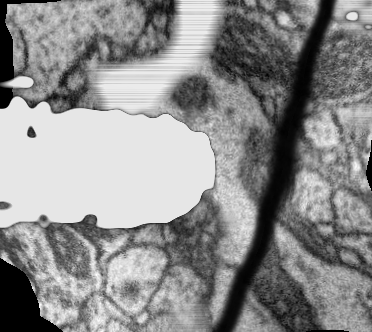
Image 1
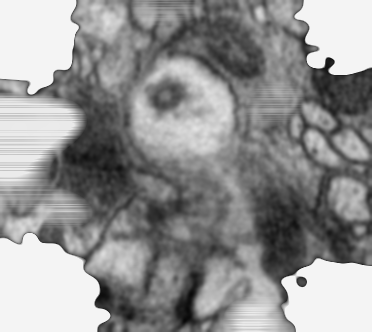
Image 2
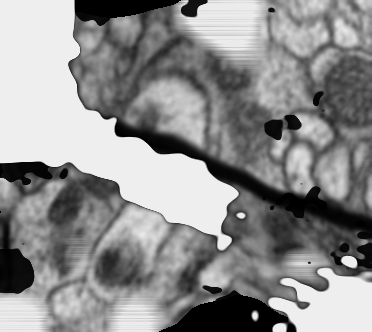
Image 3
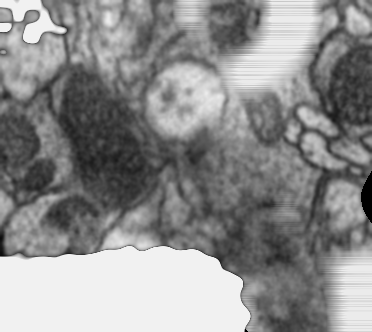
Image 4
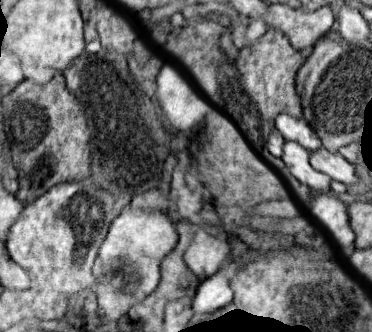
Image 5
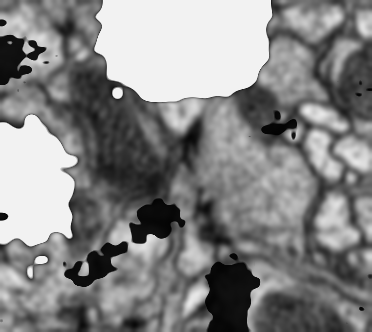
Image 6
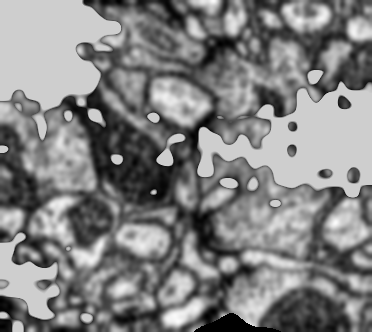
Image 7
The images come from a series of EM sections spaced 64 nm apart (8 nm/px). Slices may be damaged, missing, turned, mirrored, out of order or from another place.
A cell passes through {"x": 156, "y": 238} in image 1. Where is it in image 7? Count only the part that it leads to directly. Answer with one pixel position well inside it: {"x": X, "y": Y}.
{"x": 168, "y": 215}

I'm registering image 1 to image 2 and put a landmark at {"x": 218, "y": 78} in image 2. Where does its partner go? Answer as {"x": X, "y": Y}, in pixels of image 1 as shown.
{"x": 237, "y": 80}

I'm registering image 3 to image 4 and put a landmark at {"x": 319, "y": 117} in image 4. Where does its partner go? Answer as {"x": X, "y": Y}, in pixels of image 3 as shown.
{"x": 316, "y": 122}

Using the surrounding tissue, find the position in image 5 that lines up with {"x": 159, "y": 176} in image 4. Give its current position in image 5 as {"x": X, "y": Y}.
{"x": 164, "y": 166}

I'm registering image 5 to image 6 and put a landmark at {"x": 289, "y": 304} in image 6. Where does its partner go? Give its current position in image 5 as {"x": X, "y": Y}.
{"x": 309, "y": 290}

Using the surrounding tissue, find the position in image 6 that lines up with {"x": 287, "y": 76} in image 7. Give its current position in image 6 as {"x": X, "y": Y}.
{"x": 285, "y": 75}

